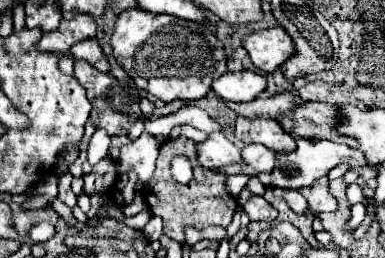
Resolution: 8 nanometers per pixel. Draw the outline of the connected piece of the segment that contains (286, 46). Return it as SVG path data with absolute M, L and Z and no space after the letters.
M282 26L252 32L242 38L242 44L254 66L262 72L274 72L286 58L294 54L292 38Z

